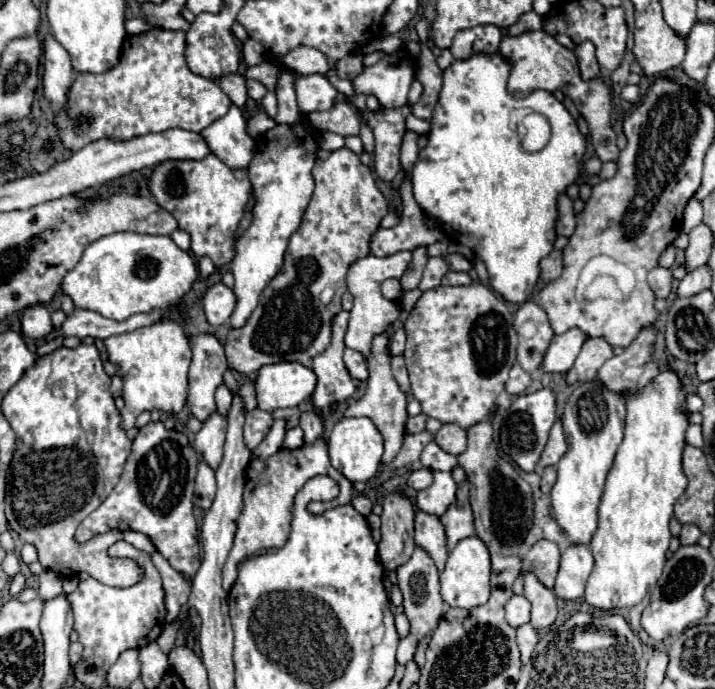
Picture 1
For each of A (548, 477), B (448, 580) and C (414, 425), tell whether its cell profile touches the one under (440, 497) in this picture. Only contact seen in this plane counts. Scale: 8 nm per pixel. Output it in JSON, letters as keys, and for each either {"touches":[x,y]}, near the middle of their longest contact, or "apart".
{"A":"apart","B":"apart","C":"apart"}

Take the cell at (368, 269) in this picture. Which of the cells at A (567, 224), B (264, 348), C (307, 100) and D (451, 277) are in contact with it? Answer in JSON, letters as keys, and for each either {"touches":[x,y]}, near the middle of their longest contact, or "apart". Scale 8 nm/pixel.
{"A":"apart","B":{"touches":[349,267]},"C":"apart","D":"apart"}

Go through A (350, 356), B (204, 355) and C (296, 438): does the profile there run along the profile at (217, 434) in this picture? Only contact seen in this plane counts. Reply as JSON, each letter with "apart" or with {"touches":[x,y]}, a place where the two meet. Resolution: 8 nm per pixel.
{"A":"apart","B":{"touches":[209,415]},"C":"apart"}

